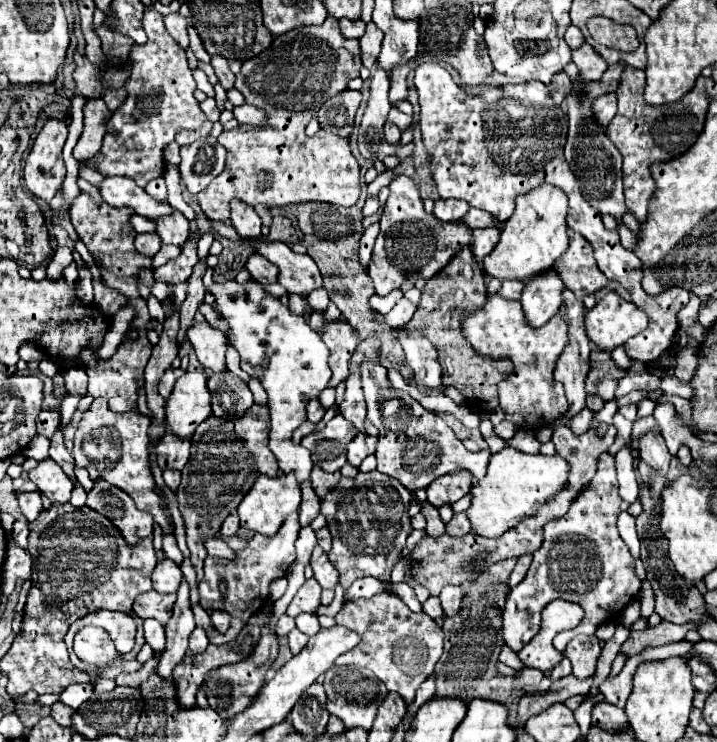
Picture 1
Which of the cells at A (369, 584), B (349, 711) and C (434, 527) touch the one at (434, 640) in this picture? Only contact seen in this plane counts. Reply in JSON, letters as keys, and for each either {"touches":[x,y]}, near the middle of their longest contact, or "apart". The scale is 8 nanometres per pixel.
{"A":{"touches":[370,597]},"B":{"touches":[367,669]},"C":"apart"}

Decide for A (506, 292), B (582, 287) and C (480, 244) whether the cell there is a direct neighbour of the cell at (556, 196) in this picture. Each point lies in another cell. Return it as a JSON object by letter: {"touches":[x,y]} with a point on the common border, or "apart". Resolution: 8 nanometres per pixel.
{"A":{"touches":[514,280]},"B":{"touches":[565,250]},"C":{"touches":[495,244]}}

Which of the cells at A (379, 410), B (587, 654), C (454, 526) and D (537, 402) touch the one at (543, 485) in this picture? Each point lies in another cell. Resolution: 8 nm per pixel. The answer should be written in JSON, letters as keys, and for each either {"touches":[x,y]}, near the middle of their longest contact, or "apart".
{"A":{"touches":[486,469]},"B":"apart","C":{"touches":[469,521]},"D":"apart"}

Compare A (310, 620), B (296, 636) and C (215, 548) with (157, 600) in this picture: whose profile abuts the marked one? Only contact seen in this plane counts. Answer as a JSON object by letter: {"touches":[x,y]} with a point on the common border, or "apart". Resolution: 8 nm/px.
{"A":"apart","B":"apart","C":"apart"}

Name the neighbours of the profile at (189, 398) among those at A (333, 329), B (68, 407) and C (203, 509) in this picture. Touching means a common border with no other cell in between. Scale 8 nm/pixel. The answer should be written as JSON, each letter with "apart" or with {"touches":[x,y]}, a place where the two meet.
{"A":"apart","B":"apart","C":{"touches":[200,423]}}

